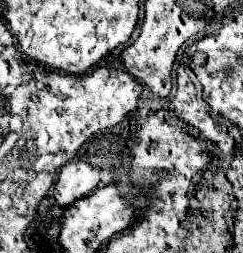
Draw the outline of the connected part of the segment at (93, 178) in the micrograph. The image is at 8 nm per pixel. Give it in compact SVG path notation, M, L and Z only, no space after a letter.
M82 161L66 163L60 169L58 181L54 185L54 197L60 207L68 207L76 199L92 193L100 181L98 171Z

